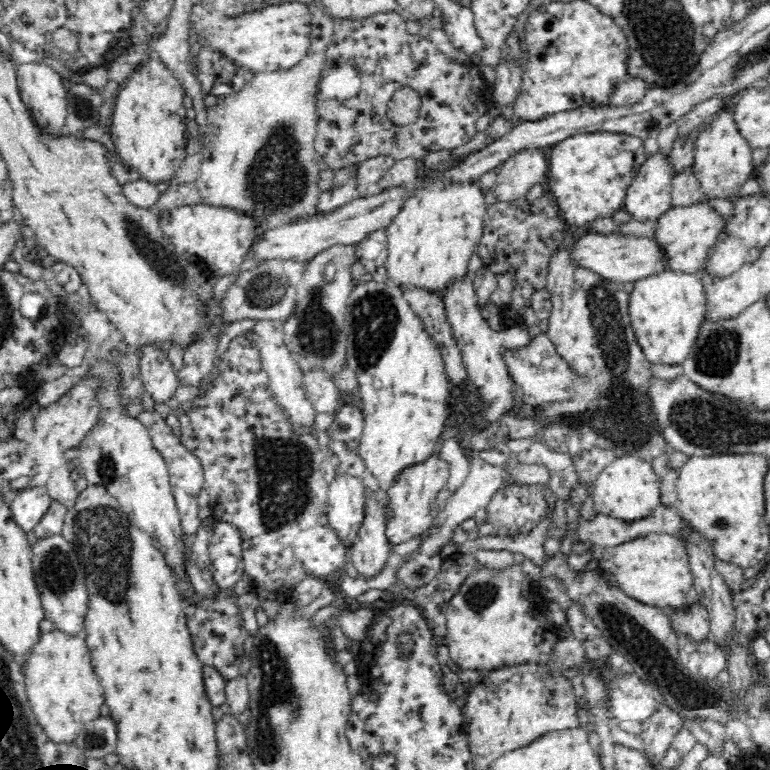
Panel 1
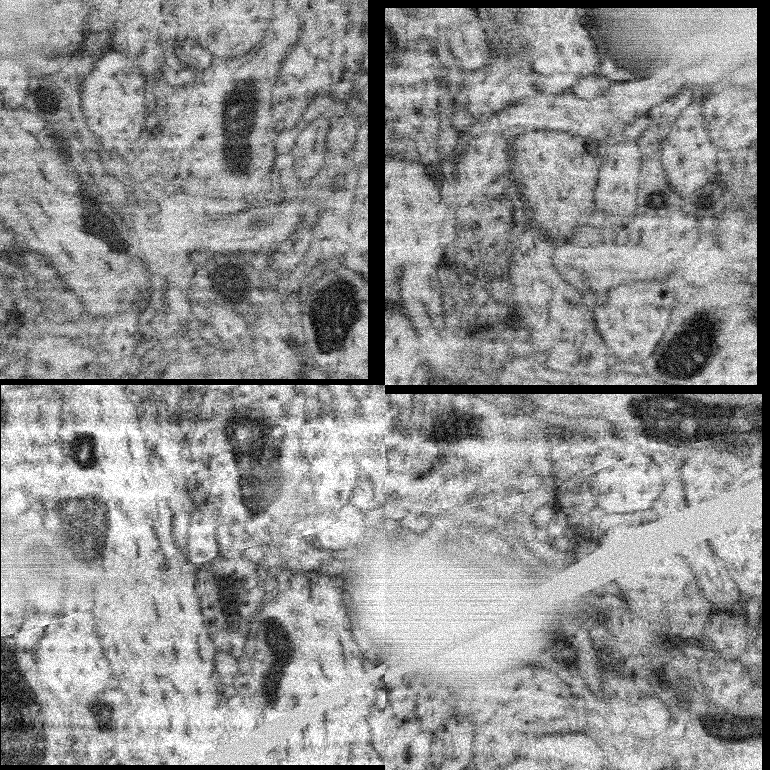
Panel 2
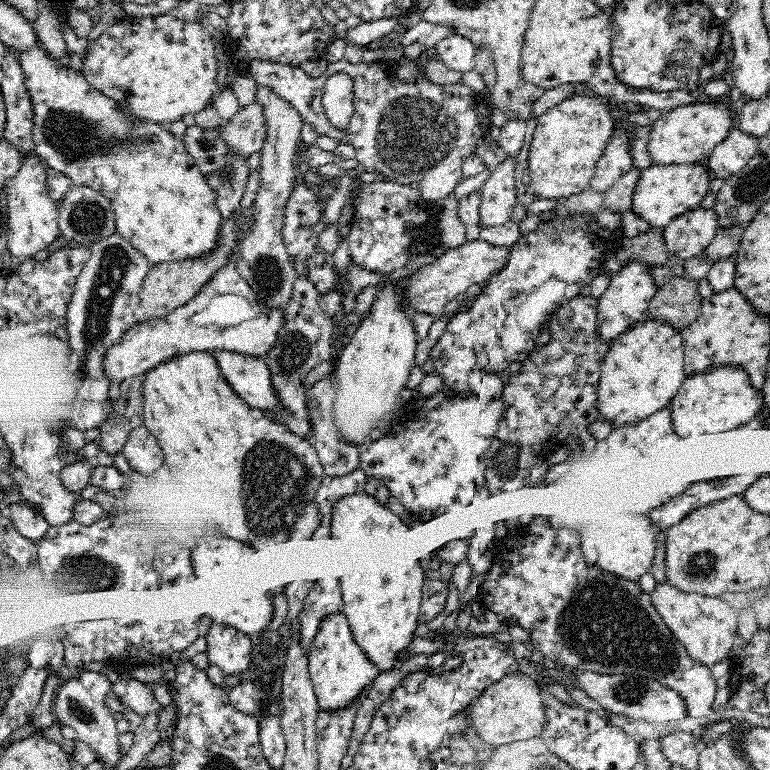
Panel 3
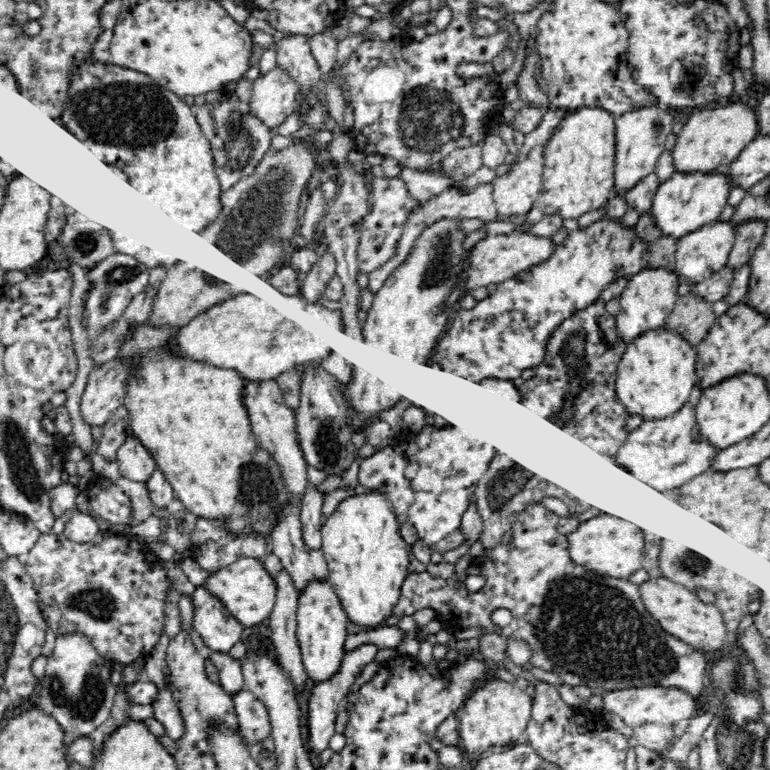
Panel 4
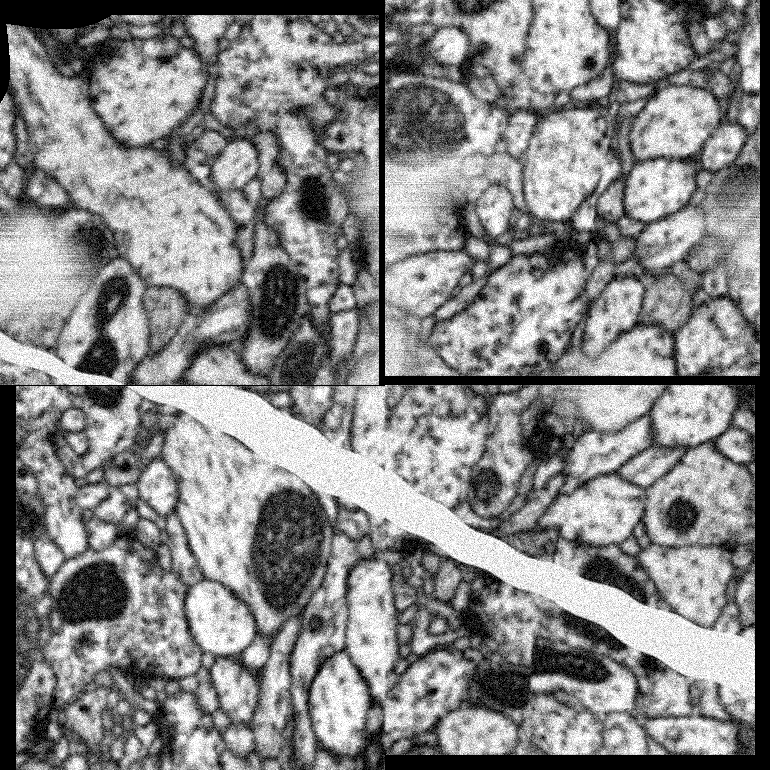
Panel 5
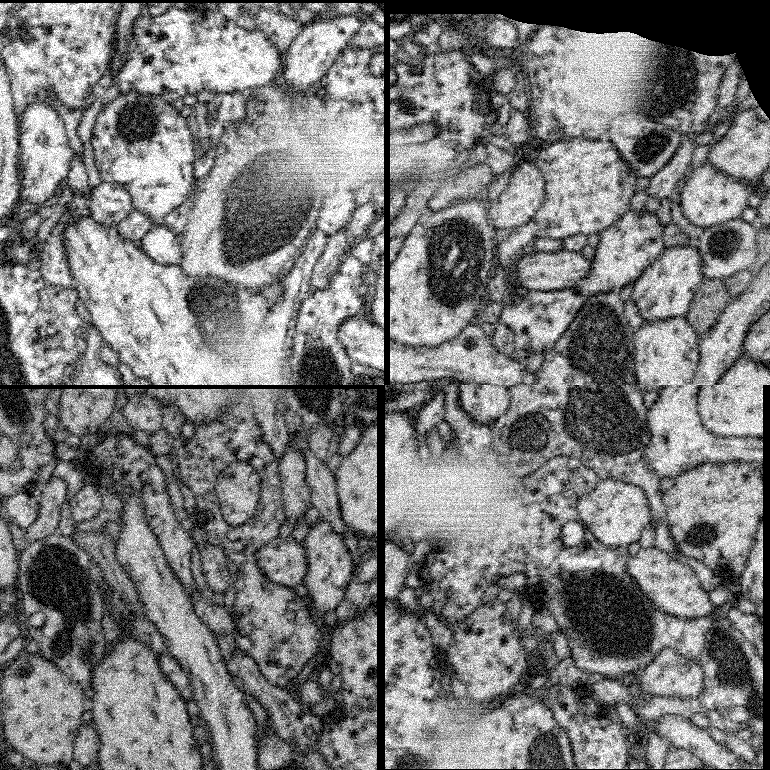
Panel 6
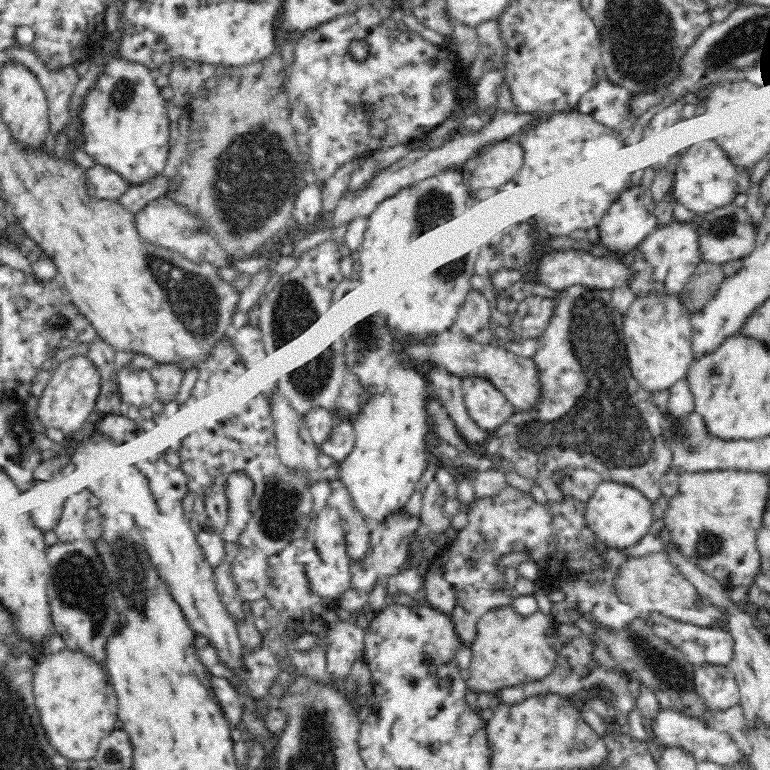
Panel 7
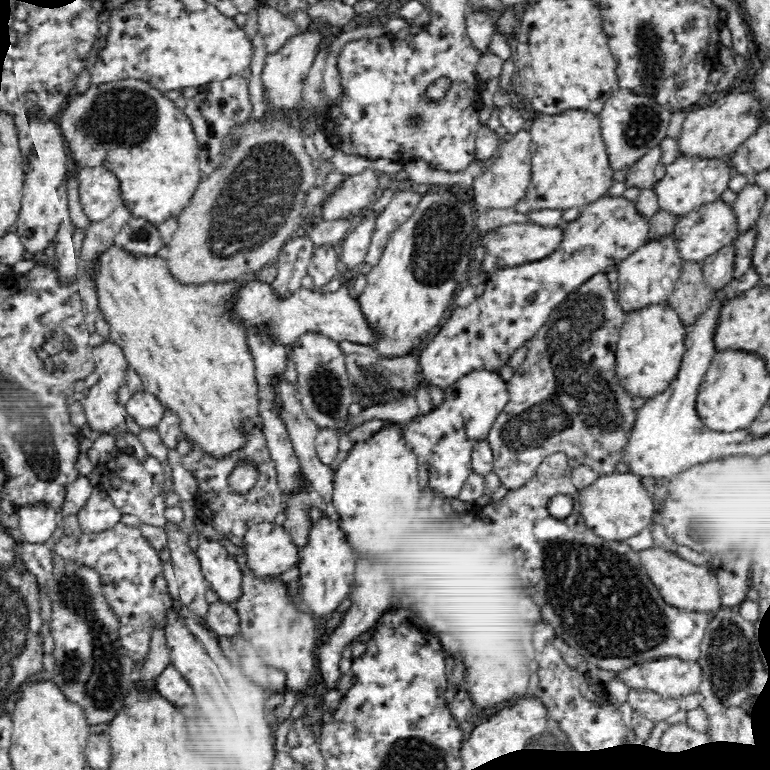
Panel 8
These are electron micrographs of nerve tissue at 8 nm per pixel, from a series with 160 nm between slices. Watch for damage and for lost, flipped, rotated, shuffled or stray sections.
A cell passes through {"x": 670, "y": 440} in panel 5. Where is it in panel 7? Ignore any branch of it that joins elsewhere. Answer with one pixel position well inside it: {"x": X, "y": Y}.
{"x": 737, "y": 383}

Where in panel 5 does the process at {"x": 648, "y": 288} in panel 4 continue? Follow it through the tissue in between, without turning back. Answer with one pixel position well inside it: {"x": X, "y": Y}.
{"x": 619, "y": 308}

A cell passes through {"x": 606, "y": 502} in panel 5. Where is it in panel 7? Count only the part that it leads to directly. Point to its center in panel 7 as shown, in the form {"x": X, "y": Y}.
{"x": 619, "y": 513}

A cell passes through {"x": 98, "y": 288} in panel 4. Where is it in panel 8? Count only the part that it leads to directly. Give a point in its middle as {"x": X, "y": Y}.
{"x": 140, "y": 236}

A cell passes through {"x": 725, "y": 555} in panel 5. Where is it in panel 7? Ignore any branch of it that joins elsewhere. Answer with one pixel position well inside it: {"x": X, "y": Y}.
{"x": 654, "y": 585}

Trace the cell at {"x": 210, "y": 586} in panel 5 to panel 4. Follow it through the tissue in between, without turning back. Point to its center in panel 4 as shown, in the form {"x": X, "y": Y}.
{"x": 246, "y": 588}

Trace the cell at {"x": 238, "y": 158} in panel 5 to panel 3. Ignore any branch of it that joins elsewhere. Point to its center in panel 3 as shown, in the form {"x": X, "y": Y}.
{"x": 246, "y": 133}

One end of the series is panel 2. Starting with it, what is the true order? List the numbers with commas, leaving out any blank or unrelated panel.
2, 1, 7, 6, 8, 4, 3, 5

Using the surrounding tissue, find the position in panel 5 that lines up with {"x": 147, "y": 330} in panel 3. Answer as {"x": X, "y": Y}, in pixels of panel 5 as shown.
{"x": 151, "y": 351}

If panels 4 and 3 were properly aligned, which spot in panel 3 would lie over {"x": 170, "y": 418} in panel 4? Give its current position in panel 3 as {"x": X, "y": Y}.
{"x": 176, "y": 396}

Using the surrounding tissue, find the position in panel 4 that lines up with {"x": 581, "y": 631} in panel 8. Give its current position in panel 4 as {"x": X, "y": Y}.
{"x": 579, "y": 659}

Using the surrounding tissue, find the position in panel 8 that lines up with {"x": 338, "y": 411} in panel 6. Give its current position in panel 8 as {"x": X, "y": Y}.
{"x": 342, "y": 393}

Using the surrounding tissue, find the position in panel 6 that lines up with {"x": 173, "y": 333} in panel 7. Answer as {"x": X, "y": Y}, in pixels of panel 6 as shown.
{"x": 190, "y": 345}

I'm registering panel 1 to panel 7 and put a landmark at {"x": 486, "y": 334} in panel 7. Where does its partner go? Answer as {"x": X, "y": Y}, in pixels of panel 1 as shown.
{"x": 493, "y": 321}

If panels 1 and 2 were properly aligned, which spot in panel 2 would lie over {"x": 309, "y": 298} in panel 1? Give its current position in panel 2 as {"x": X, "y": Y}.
{"x": 268, "y": 277}

